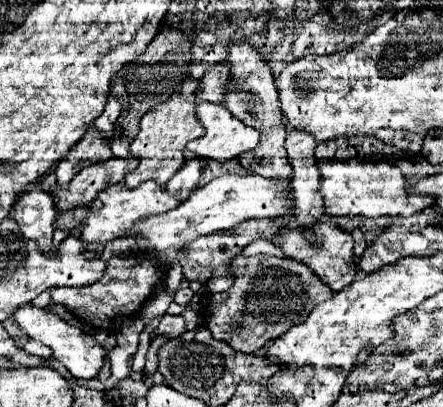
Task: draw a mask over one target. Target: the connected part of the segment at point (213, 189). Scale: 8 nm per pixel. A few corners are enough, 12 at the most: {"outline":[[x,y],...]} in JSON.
{"outline":[[221,175],[173,211],[139,219],[133,239],[171,261],[201,235],[249,219],[295,227],[289,183]]}

